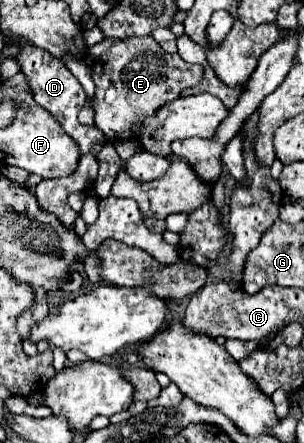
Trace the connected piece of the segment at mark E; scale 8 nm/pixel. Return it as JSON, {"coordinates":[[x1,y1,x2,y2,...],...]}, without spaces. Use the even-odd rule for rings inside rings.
{"coordinates":[[146,35,116,41,106,49,92,65,92,79,96,85,94,125,108,141,124,141,136,139,142,121,154,115,158,107,178,99,184,89,198,85,202,81,202,67,182,61,176,53,166,53,150,35]]}

